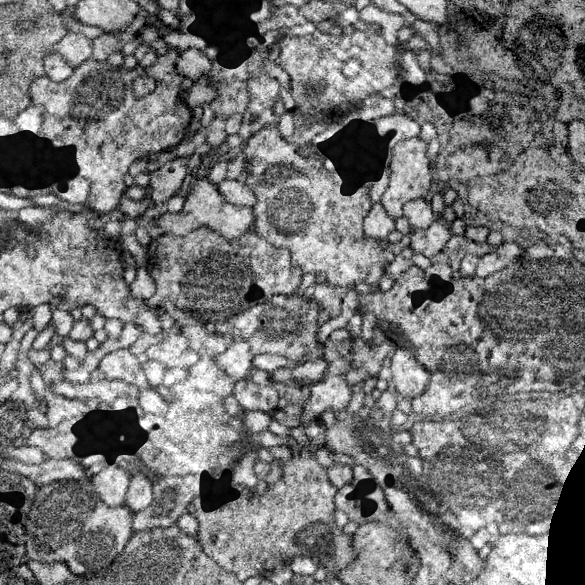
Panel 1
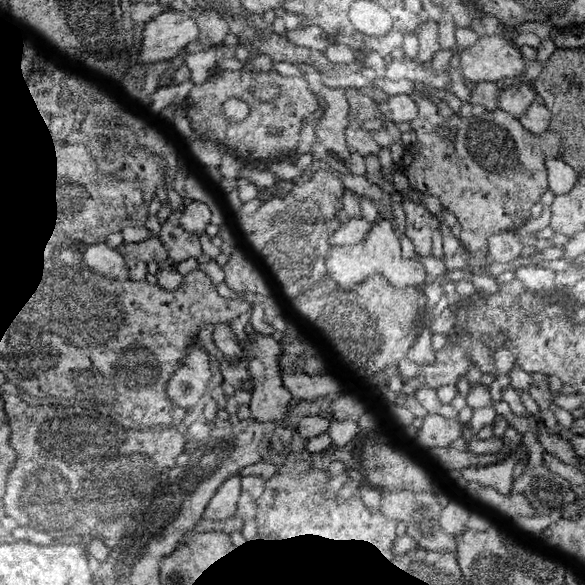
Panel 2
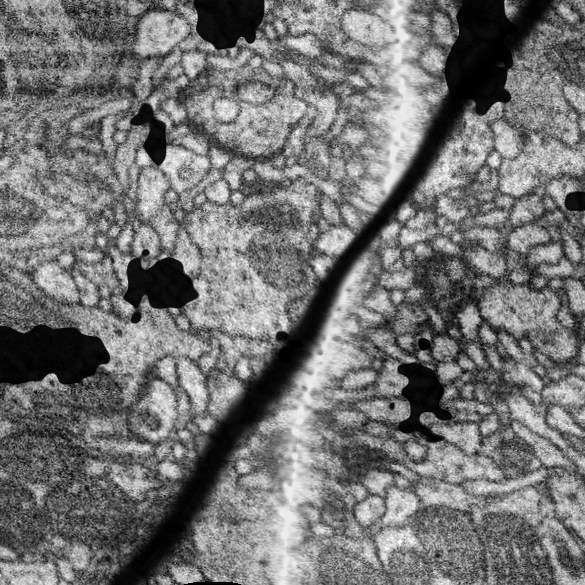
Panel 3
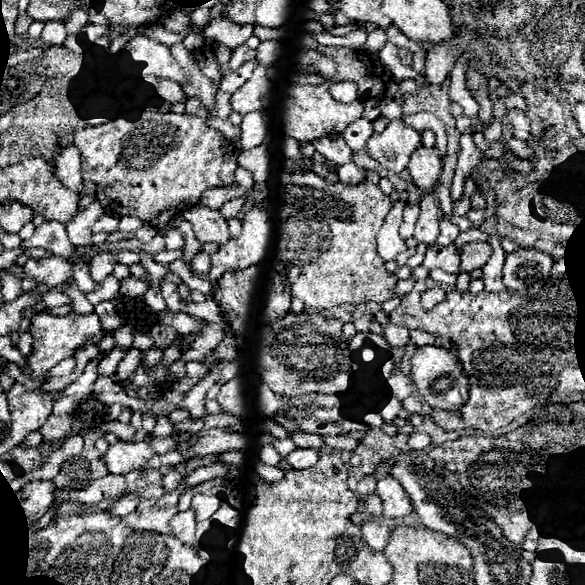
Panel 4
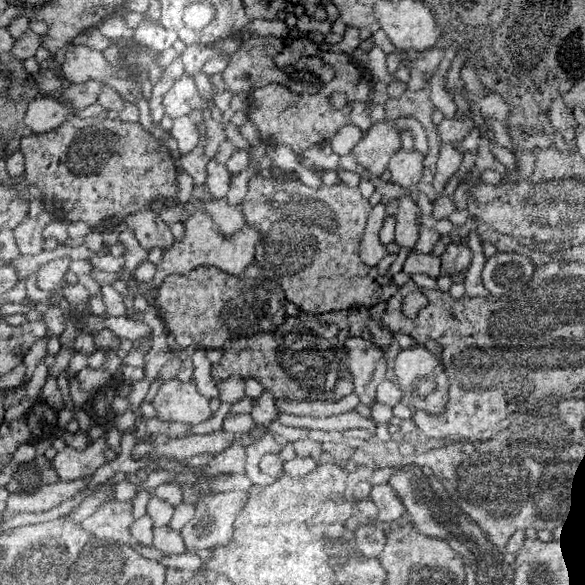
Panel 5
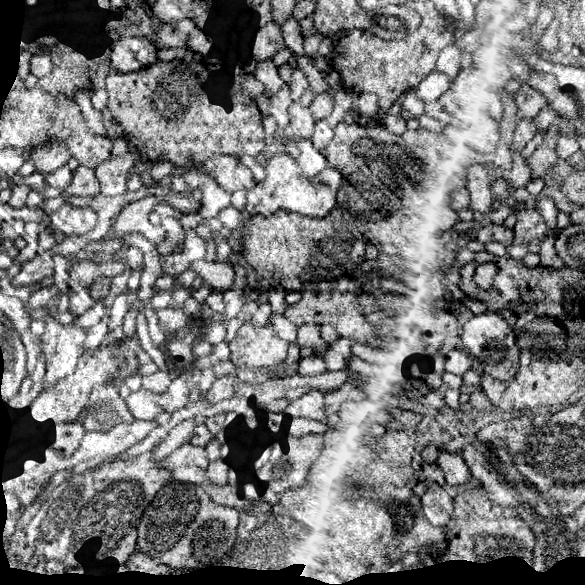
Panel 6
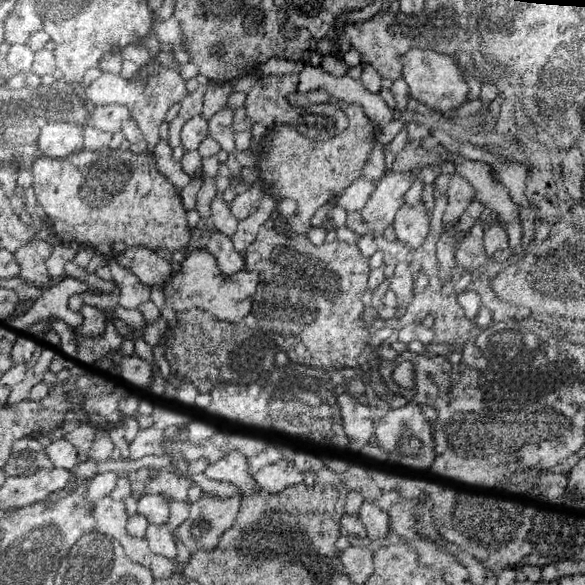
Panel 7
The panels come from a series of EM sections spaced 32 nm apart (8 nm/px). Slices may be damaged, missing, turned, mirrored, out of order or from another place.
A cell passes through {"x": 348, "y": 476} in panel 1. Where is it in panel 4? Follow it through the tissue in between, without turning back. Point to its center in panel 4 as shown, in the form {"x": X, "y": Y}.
{"x": 366, "y": 488}

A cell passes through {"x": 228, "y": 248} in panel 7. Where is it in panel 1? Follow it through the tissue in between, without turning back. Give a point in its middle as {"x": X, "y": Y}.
{"x": 236, "y": 193}

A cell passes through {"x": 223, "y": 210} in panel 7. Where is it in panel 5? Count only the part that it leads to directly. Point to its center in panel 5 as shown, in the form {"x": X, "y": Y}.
{"x": 218, "y": 179}

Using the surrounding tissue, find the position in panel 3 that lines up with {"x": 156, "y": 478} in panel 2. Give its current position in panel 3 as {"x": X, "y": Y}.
{"x": 123, "y": 508}

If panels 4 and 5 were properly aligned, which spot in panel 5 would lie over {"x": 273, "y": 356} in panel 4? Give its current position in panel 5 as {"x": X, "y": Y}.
{"x": 279, "y": 365}

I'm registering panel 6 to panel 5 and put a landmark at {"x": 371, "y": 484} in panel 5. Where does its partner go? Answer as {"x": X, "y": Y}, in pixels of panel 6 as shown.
{"x": 440, "y": 452}

